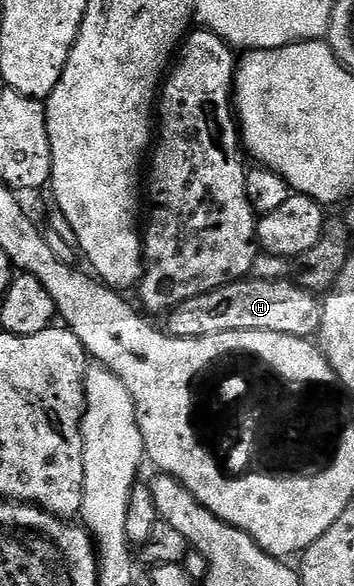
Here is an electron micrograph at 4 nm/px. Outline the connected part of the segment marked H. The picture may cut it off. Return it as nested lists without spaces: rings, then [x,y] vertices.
[[[241,279],[238,281],[231,281],[228,285],[218,287],[214,291],[206,291],[202,295],[194,295],[194,299],[186,299],[186,303],[178,303],[178,307],[174,307],[167,314],[166,320],[168,320],[168,326],[166,326],[167,332],[171,336],[178,339],[202,339],[206,335],[222,335],[226,331],[274,331],[275,333],[281,333],[282,335],[290,335],[291,337],[303,337],[305,339],[312,339],[320,332],[320,320],[318,315],[322,315],[322,301],[317,294],[312,293],[308,289],[303,289],[301,285],[296,284],[292,279],[279,279],[279,280],[257,280],[257,279]]]

